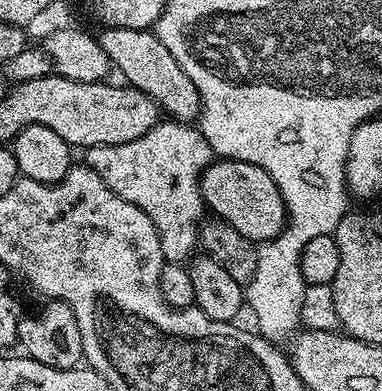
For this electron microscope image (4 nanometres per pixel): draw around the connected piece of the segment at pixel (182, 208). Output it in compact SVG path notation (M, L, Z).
M160 121L136 141L87 147L84 155L85 166L91 167L116 197L124 197L124 201L132 201L136 209L148 213L160 237L163 260L185 264L191 255L182 242L195 242L196 228L204 219L200 176L215 158L201 130L189 123Z

